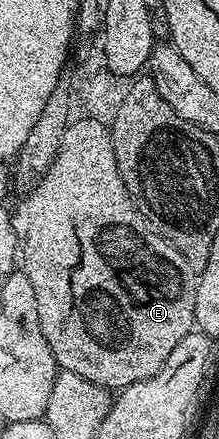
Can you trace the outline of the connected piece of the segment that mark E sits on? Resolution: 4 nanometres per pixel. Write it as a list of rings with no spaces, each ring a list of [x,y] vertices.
[[[93,118],[72,123],[61,137],[56,157],[27,194],[27,222],[21,225],[21,269],[29,275],[29,283],[33,283],[37,319],[41,319],[41,335],[45,335],[45,343],[49,343],[53,351],[56,366],[73,371],[73,375],[81,375],[81,379],[89,379],[89,383],[97,383],[108,391],[118,391],[157,375],[165,359],[169,359],[173,347],[177,347],[177,343],[181,343],[181,339],[195,329],[197,274],[189,267],[189,263],[185,263],[181,251],[174,249],[162,235],[156,233],[154,227],[144,219],[143,212],[135,206],[125,179],[121,179],[108,123]]]

